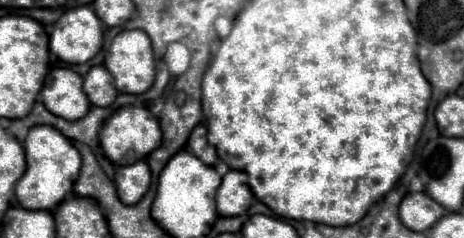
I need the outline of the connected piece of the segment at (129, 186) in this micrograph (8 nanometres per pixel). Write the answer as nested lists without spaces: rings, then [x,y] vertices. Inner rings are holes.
[[[140,160],[132,166],[122,166],[122,168],[118,168],[114,182],[116,182],[116,188],[118,188],[120,202],[136,204],[148,192],[150,168],[144,160]]]

